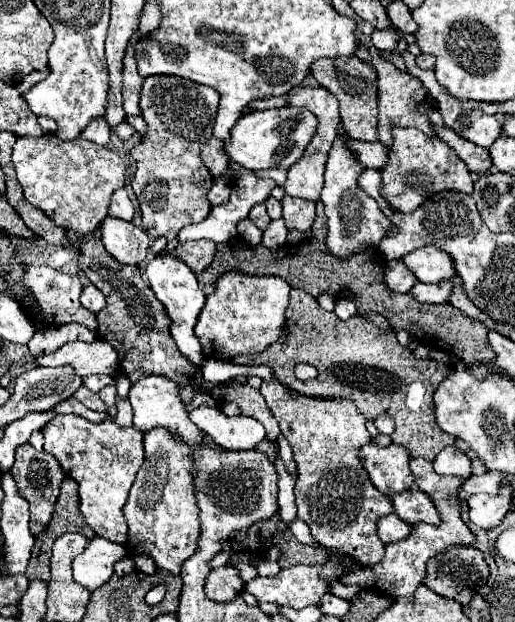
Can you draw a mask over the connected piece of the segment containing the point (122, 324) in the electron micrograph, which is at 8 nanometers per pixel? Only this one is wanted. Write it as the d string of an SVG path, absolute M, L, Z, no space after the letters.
M95 237L79 239L75 241L73 247L77 249L79 269L107 299L105 309L97 313L97 337L109 341L117 349L119 371L131 383L141 377L163 375L179 385L179 397L187 411L193 411L201 405L223 407L225 403L237 403L243 415L257 419L265 427L269 441L277 441L279 437L277 419L271 415L259 389L253 389L247 383L239 383L239 381L227 381L225 385L209 385L203 379L201 367L181 357L181 351L177 349L177 345L173 345L173 337L169 337L169 315L165 313L161 301L157 301L151 287L143 283L139 275L139 267L121 265L119 261L113 261L113 257L109 257L109 253L105 251L103 243Z

